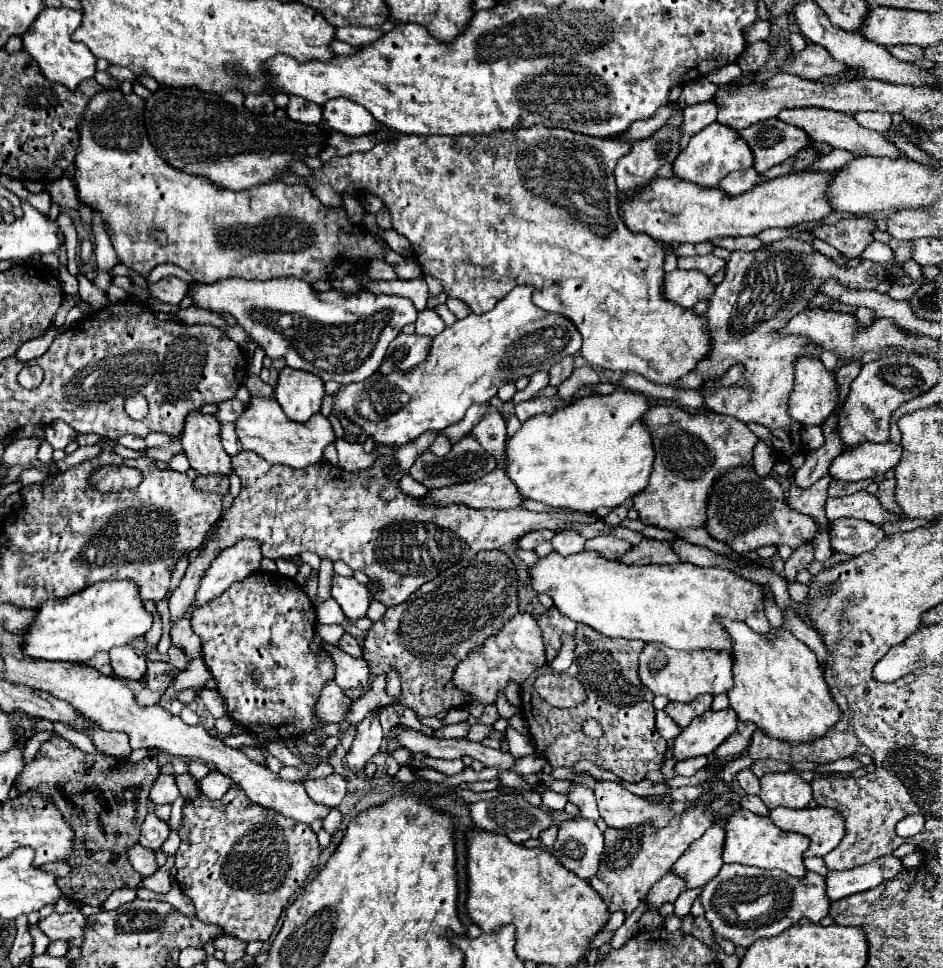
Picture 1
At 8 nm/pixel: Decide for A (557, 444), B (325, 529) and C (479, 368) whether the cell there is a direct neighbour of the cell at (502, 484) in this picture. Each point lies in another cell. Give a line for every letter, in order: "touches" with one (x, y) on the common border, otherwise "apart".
A: touches (514, 483)
B: touches (468, 506)
C: apart

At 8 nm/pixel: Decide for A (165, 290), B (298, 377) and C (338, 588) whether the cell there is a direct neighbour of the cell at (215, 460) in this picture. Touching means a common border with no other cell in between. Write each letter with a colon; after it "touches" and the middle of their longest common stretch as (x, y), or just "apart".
A: apart
B: apart
C: apart

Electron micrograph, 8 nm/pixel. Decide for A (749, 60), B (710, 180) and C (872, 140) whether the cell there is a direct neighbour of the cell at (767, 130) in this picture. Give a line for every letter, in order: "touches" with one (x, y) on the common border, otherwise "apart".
A: apart
B: touches (747, 146)
C: touches (796, 125)

